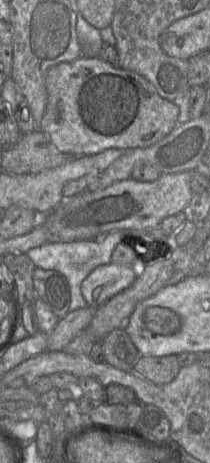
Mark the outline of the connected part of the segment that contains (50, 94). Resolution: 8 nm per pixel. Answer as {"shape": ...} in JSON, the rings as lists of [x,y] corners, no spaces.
{"shape":[[[79,56],[71,62],[52,66],[46,73],[47,105],[39,131],[47,133],[51,142],[62,152],[73,156],[94,155],[107,149],[127,150],[148,147],[178,125],[179,108],[173,101],[161,97],[142,75],[97,57]]]}

